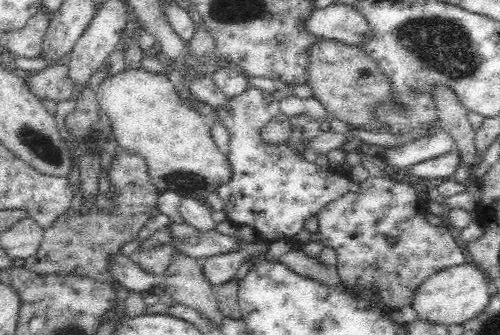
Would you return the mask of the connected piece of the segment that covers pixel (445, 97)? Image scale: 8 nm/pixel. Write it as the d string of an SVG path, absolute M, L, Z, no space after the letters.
M434 86L432 93L438 105L438 117L443 124L442 130L452 137L455 148L461 152L461 158L474 166L480 160L477 160L474 152L475 132L468 121L468 111L449 88Z

